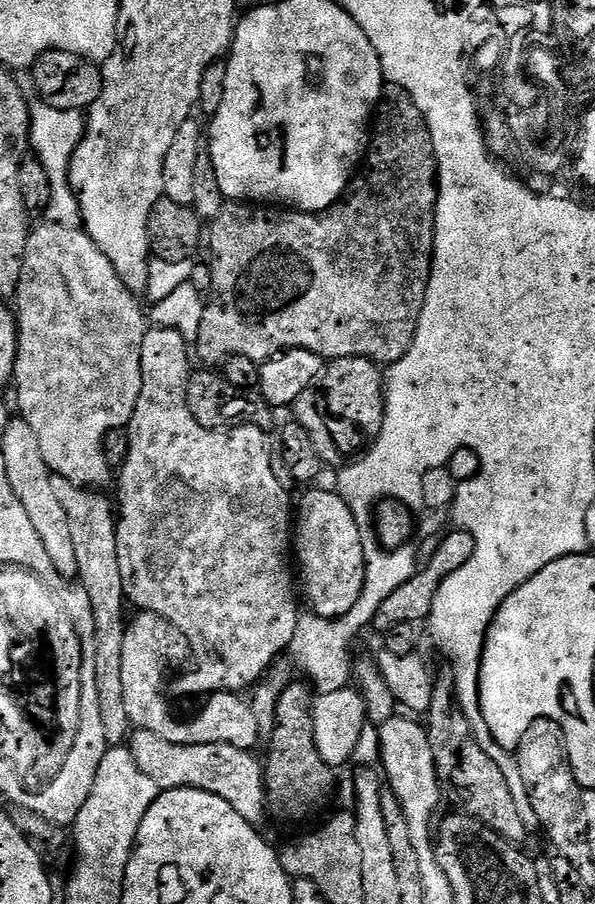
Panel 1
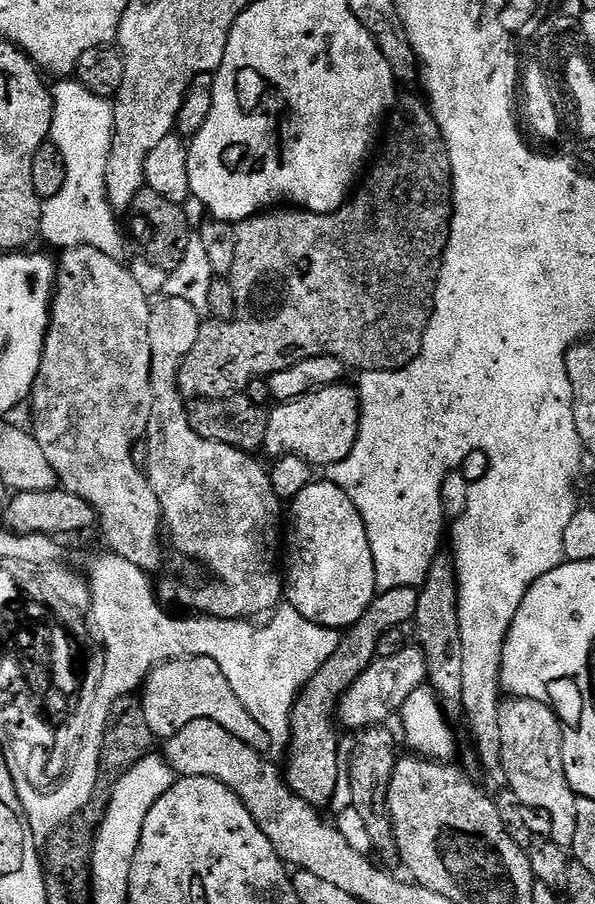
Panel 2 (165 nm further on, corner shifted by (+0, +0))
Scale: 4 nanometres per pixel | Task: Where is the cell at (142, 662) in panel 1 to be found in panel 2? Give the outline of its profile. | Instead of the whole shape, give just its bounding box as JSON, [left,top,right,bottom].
[141,656,272,754]

